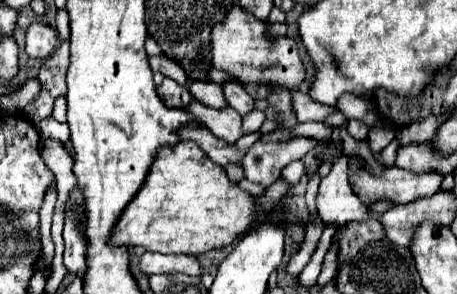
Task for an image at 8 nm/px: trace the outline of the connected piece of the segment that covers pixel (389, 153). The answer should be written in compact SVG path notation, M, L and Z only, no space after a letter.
M394 139L382 153L380 153L380 159L386 163L386 167L390 167L390 165L394 165L394 159L396 159L396 151L398 151L398 147L400 147L400 143L398 143L398 139Z

